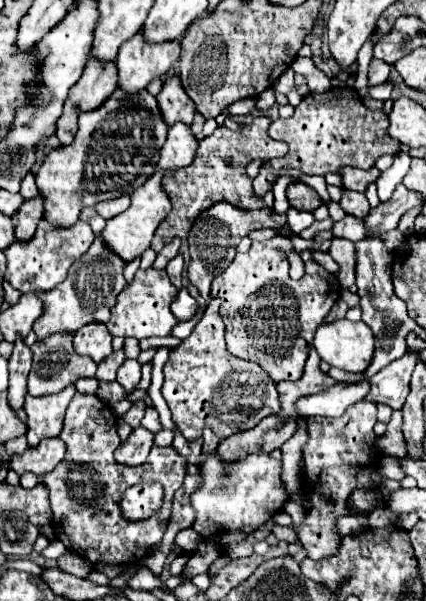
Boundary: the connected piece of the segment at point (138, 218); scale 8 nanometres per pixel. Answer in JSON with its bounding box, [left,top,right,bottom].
[100,172,172,264]

